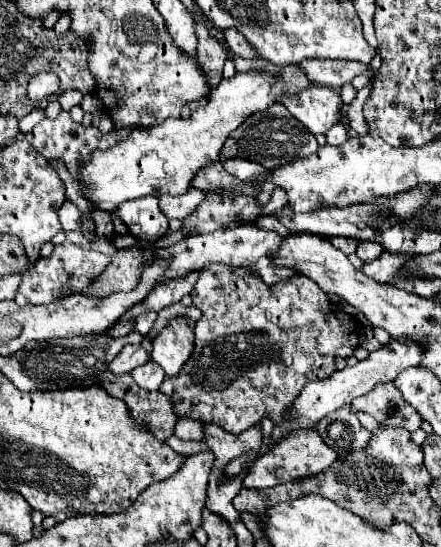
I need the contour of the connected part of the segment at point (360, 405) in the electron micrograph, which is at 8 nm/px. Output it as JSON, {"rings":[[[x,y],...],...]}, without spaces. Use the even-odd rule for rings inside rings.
{"rings":[[[386,382],[384,386],[376,386],[372,392],[358,396],[352,402],[352,412],[368,412],[380,424],[402,426],[410,432],[418,430],[422,424],[420,414],[402,398],[394,382]]]}

